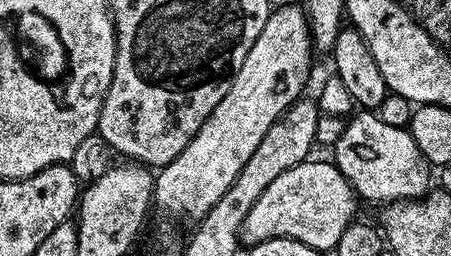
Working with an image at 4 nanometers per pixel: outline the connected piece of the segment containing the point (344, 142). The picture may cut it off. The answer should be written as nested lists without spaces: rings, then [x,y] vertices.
[[[360,111],[347,118],[342,139],[334,147],[334,164],[361,198],[379,203],[415,201],[429,192],[434,181],[434,169],[414,143],[407,128],[399,129],[376,117],[375,112]]]

